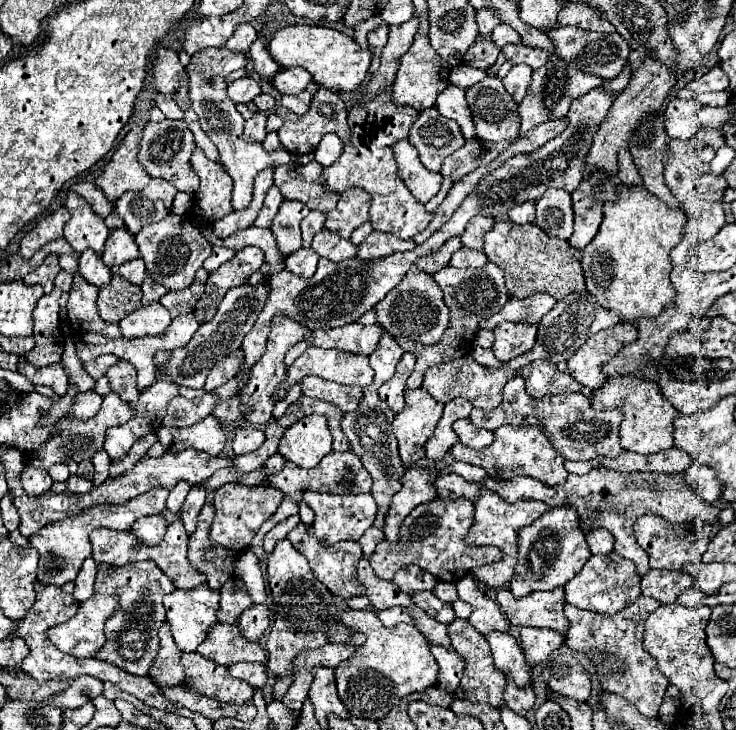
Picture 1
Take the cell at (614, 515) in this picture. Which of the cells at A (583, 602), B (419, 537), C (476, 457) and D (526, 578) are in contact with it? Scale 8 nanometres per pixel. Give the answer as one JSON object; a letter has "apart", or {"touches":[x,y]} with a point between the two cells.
{"A":{"touches":[628,559]},"B":{"touches":[456,499]},"C":{"touches":[530,477]},"D":{"touches":[563,504]}}

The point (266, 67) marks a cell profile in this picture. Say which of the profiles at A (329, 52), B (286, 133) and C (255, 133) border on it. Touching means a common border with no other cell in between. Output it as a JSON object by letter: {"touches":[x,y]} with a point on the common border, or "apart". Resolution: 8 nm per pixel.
{"A":{"touches":[273,58]},"B":"apart","C":"apart"}

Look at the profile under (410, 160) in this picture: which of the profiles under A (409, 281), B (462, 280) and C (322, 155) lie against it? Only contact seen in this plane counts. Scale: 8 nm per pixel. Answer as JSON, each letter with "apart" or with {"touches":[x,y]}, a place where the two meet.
{"A":"apart","B":"apart","C":"apart"}

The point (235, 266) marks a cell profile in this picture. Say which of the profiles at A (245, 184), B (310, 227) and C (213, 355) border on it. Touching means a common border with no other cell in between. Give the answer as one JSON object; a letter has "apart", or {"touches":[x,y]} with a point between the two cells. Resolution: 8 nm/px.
{"A":"apart","B":"apart","C":{"touches":[222,299]}}

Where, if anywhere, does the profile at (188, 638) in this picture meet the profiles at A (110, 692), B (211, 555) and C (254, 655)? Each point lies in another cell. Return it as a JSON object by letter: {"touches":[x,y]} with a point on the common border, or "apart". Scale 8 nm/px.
{"A":"apart","B":{"touches":[212,587]},"C":{"touches":[206,635]}}

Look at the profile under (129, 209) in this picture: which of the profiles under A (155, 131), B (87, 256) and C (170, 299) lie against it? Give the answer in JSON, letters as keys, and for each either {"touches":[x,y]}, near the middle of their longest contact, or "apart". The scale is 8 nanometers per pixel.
{"A":{"touches":[167,181]},"B":"apart","C":"apart"}

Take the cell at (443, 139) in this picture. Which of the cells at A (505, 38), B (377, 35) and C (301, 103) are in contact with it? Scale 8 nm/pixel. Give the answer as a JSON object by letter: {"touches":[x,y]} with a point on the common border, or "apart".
{"A":"apart","B":"apart","C":"apart"}

